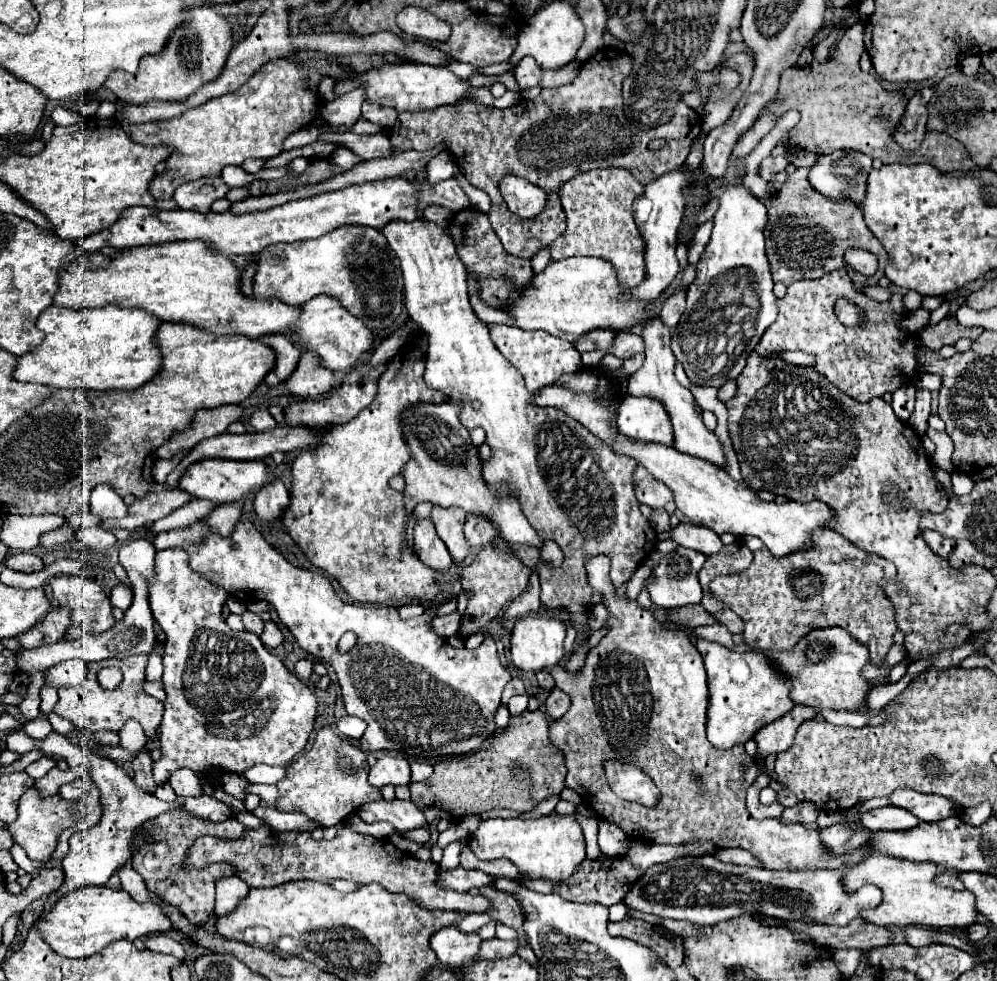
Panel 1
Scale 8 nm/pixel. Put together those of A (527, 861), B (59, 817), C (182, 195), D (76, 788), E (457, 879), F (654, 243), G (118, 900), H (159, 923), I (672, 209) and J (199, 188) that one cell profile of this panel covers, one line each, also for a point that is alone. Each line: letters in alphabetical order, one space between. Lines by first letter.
A
B
C J
D
E
F I
G H

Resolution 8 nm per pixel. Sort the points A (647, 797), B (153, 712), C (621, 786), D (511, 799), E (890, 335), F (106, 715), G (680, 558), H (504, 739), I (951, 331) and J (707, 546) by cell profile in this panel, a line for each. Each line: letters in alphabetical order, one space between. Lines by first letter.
A C
B F
D H
E
G
I
J

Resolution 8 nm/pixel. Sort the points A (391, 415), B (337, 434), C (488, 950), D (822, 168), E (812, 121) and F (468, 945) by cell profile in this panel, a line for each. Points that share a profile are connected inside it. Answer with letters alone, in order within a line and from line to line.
A B
C
D
E
F

